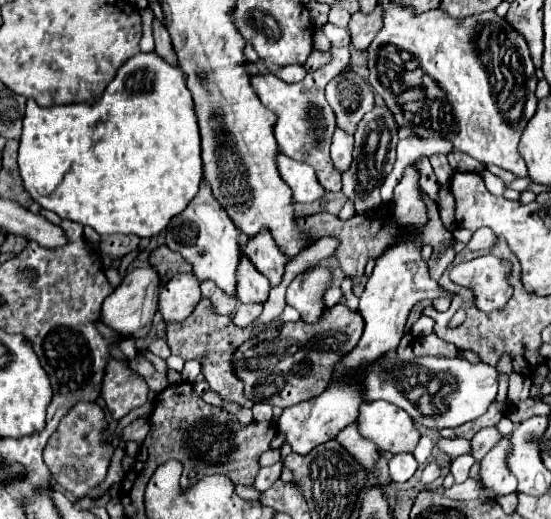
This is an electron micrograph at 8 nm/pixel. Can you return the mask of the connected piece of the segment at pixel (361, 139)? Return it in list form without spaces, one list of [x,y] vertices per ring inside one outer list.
[[[366,114],[358,122],[358,130],[354,134],[354,160],[346,174],[342,174],[344,188],[342,192],[346,198],[354,200],[356,214],[370,214],[370,210],[376,210],[382,204],[380,198],[380,186],[384,178],[390,174],[394,160],[396,160],[396,144],[398,144],[398,126],[394,122],[392,114]]]

